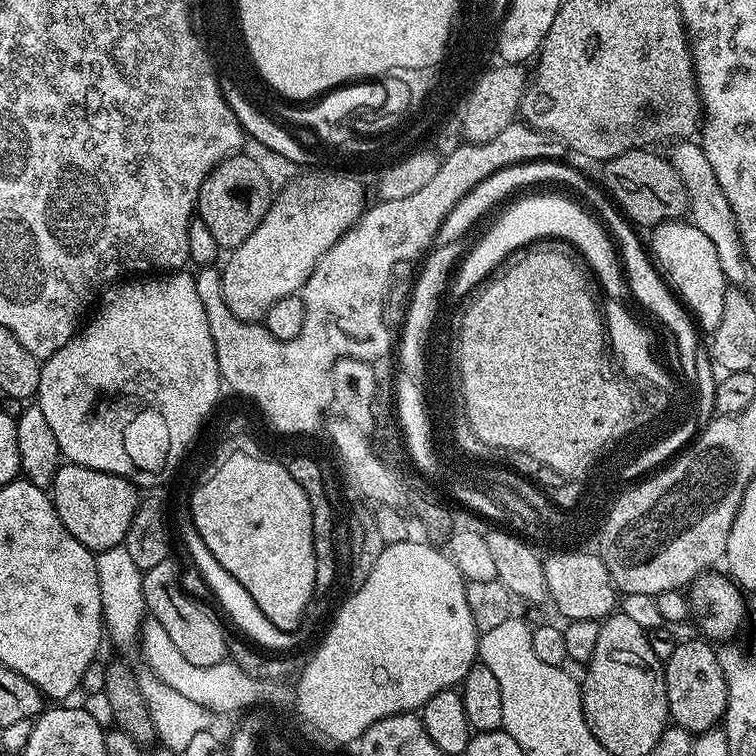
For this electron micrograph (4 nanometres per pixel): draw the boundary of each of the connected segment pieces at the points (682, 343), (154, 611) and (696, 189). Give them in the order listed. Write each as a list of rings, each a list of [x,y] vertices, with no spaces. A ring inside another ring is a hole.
[[[615,215],[609,218],[606,228],[611,239],[618,245],[618,255],[626,277],[627,291],[630,296],[632,292],[633,298],[646,311],[653,312],[672,331],[672,336],[676,339],[676,352],[680,355],[678,367],[685,372],[688,378],[692,378],[695,374],[698,352],[702,348],[702,342],[696,337],[697,325],[686,311],[683,303],[674,295],[673,289],[666,283],[665,277],[658,271],[657,265],[654,263],[653,257],[646,251],[645,245],[644,248],[640,245],[640,240],[636,237],[637,229],[623,215]]]
[[[169,558],[158,562],[149,572],[143,573],[144,577],[144,607],[147,615],[162,624],[170,641],[174,642],[178,652],[183,658],[195,667],[210,667],[216,663],[222,663],[229,659],[230,640],[224,637],[224,628],[199,604],[196,600],[191,600],[186,593],[180,589],[180,568],[174,562],[175,559]]]
[[[677,140],[670,153],[672,165],[676,167],[676,172],[682,178],[682,182],[688,191],[688,206],[690,209],[690,220],[714,242],[714,250],[718,250],[718,262],[722,262],[722,270],[729,285],[747,285],[750,269],[748,259],[744,256],[744,249],[740,243],[739,235],[736,231],[736,219],[732,213],[730,202],[726,202],[726,194],[722,194],[722,186],[718,186],[718,178],[714,174],[714,166],[710,166],[710,160],[706,158],[703,147],[696,142]]]

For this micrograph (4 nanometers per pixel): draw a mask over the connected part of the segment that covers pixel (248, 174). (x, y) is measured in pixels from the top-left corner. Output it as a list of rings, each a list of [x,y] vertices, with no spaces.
[[[237,154],[228,156],[202,182],[202,190],[198,194],[196,212],[202,222],[210,230],[214,242],[218,242],[221,250],[231,250],[242,246],[254,230],[258,230],[258,222],[266,218],[266,210],[274,199],[274,188],[268,185],[268,176],[264,168],[252,156]]]

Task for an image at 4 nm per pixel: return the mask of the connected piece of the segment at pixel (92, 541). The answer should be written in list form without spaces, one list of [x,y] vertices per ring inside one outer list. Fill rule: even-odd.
[[[67,462],[61,463],[54,474],[50,495],[58,510],[58,518],[62,518],[62,526],[66,526],[66,530],[93,553],[123,545],[142,499],[136,485],[126,478]]]

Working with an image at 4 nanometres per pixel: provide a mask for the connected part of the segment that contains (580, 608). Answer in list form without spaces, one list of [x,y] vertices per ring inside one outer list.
[[[595,551],[592,552],[556,552],[544,560],[546,586],[551,603],[556,603],[558,611],[569,620],[603,621],[612,615],[617,607],[618,589],[612,583],[604,561]]]

